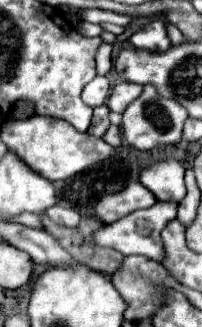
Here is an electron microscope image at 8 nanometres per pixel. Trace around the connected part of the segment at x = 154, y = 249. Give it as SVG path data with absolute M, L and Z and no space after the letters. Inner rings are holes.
M154 204L150 208L146 208L144 212L132 212L112 224L106 224L102 228L98 228L94 234L92 234L92 240L96 246L104 246L104 248L114 248L118 252L122 252L124 256L130 256L130 254L142 254L142 256L148 256L156 262L160 262L164 256L162 256L162 240L160 240L160 232L162 228L174 220L177 216L177 204Z

